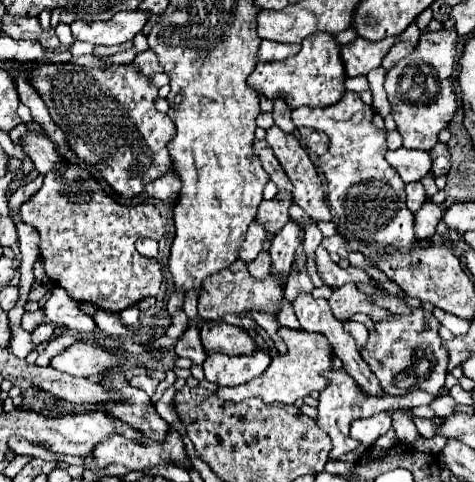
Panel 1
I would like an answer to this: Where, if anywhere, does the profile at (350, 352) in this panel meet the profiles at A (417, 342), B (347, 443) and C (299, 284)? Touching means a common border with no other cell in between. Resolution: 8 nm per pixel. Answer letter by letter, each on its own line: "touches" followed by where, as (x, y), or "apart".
A: touches (371, 371)
B: touches (358, 386)
C: touches (300, 294)

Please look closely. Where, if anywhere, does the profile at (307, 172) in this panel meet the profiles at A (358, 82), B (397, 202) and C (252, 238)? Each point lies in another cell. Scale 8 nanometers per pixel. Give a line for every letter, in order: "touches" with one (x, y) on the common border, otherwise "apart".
A: apart
B: touches (327, 201)
C: apart

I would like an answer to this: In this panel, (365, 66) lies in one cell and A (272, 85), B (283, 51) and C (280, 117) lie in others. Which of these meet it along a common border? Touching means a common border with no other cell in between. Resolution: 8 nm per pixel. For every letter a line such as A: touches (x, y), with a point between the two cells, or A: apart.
A: touches (343, 61)
B: apart
C: apart

